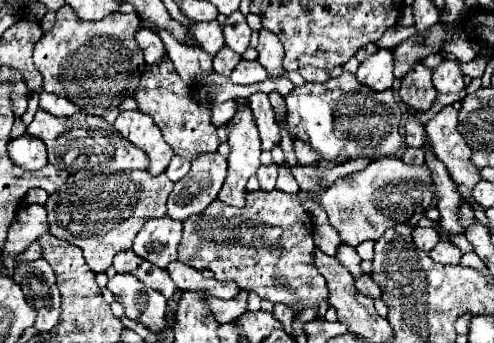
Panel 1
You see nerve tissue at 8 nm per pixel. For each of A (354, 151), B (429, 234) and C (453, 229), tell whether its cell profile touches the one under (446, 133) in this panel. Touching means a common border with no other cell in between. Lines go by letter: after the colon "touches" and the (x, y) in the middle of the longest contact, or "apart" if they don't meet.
A: apart
B: apart
C: touches (443, 162)

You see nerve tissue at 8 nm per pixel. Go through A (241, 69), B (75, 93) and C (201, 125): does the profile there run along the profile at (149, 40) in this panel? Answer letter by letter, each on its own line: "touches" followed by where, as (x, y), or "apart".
A: apart
B: touches (140, 46)
C: touches (158, 62)

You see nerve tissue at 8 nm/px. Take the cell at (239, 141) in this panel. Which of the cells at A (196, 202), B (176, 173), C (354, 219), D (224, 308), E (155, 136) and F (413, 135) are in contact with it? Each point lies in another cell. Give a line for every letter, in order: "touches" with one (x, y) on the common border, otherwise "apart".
A: touches (224, 178)
B: apart
C: apart
D: apart
E: apart
F: apart

